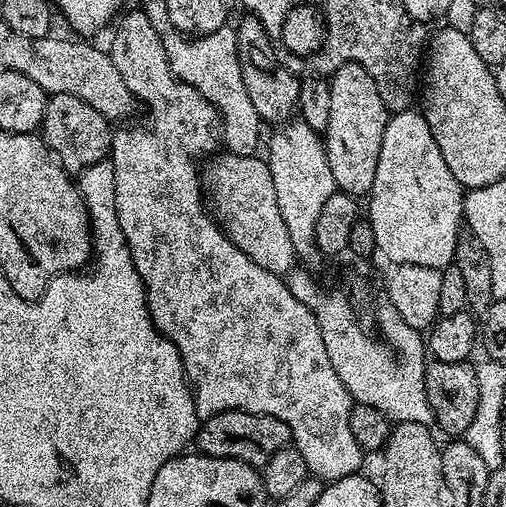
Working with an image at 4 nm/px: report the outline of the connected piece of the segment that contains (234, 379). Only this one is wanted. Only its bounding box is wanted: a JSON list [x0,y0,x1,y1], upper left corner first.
[109,134,365,484]

